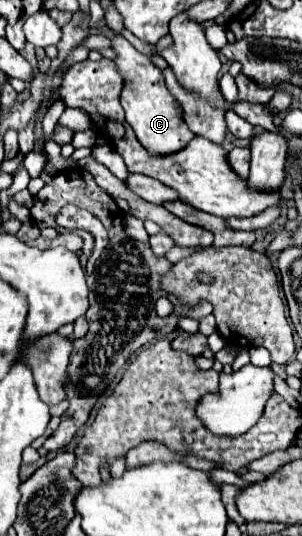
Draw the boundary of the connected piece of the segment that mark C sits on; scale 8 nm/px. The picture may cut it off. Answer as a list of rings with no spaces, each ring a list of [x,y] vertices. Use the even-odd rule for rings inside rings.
[[[106,24],[100,26],[100,30],[104,36],[108,36],[112,40],[112,48],[118,52],[116,66],[124,78],[120,102],[126,112],[126,122],[132,126],[138,142],[152,156],[176,154],[176,150],[182,150],[182,146],[186,146],[194,138],[194,134],[192,134],[192,130],[188,130],[188,124],[182,118],[182,110],[180,110],[178,102],[168,92],[162,70],[154,66],[150,56],[140,54],[128,40],[124,40],[122,36],[118,36],[110,28],[106,28]]]

